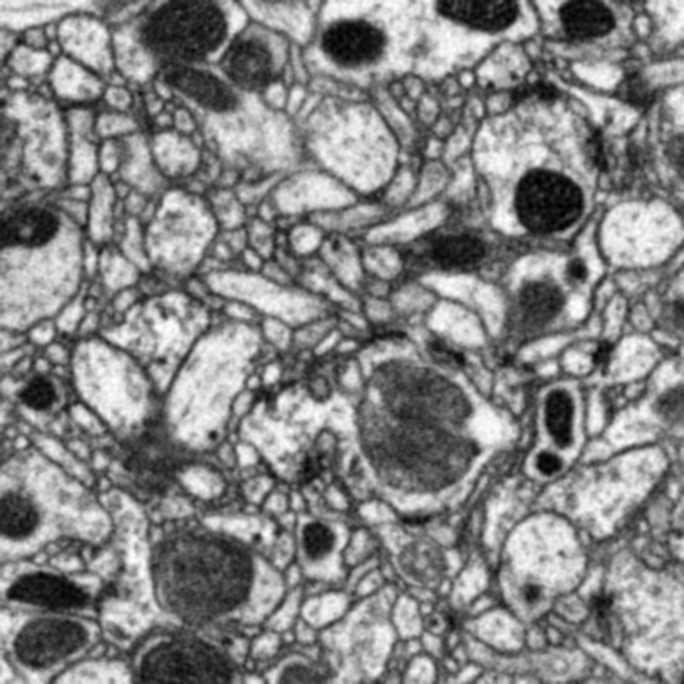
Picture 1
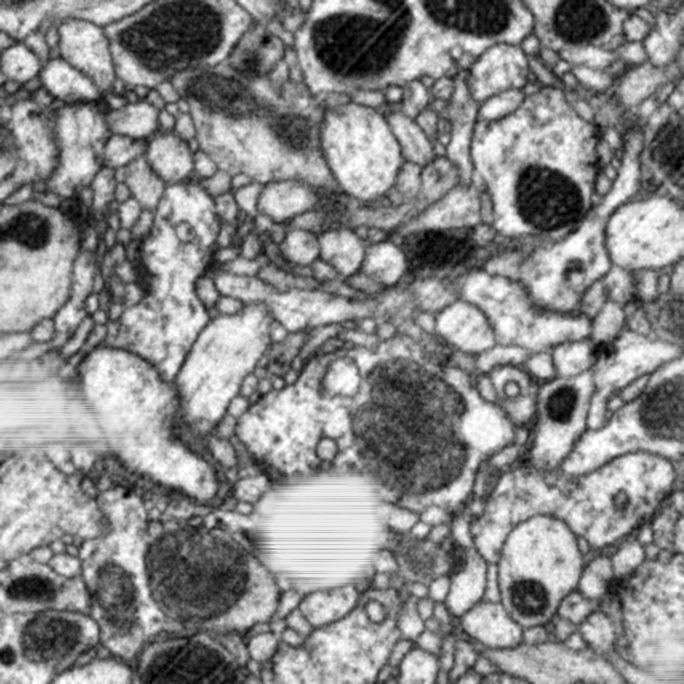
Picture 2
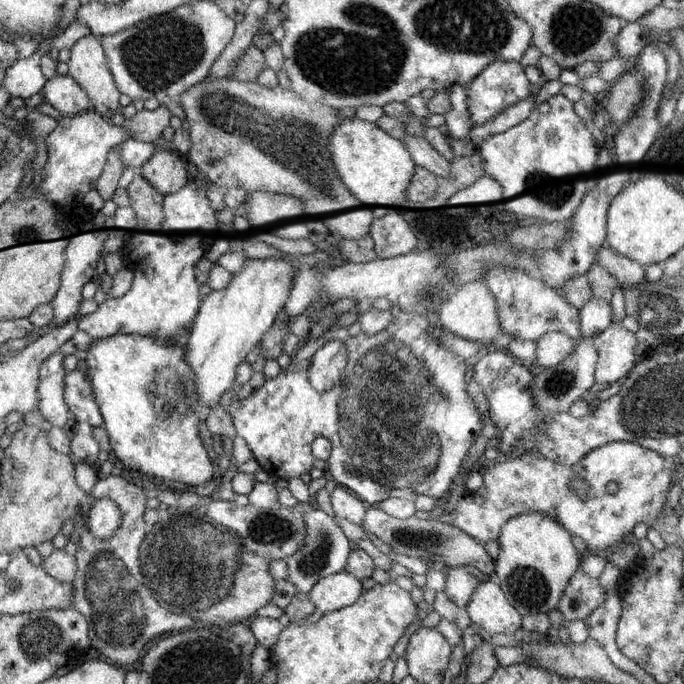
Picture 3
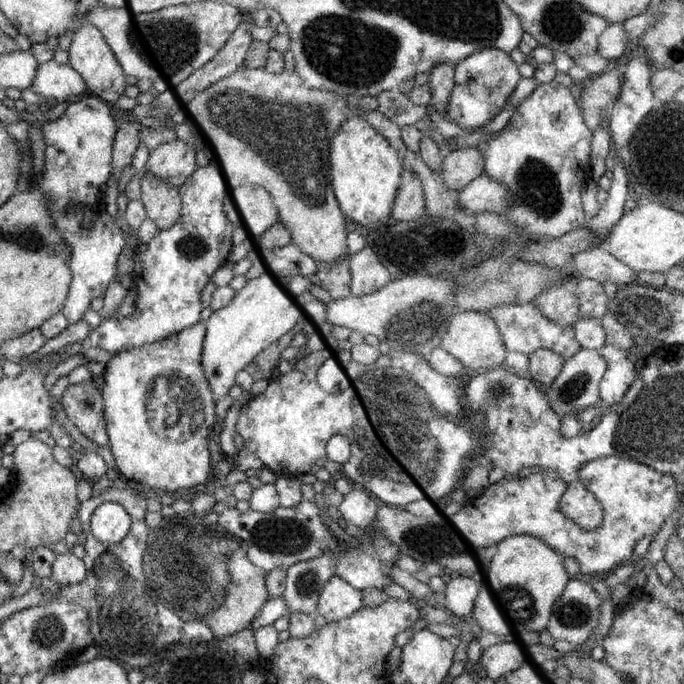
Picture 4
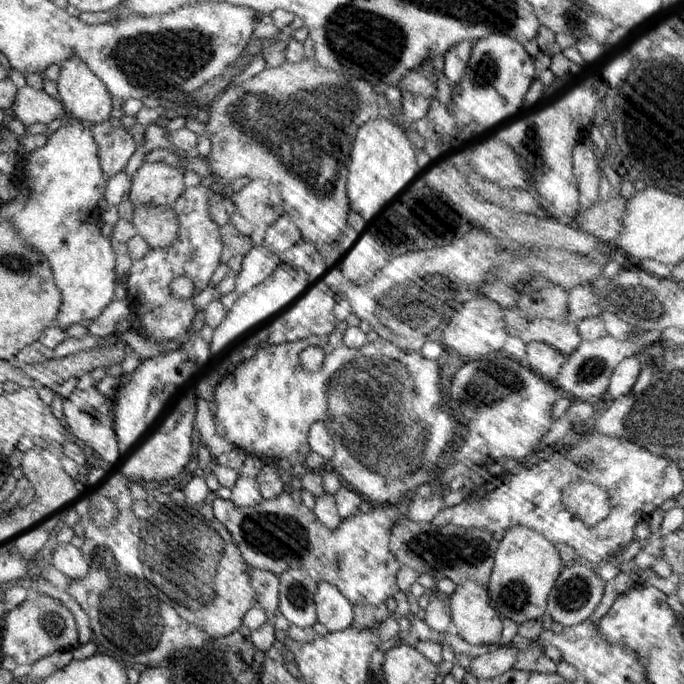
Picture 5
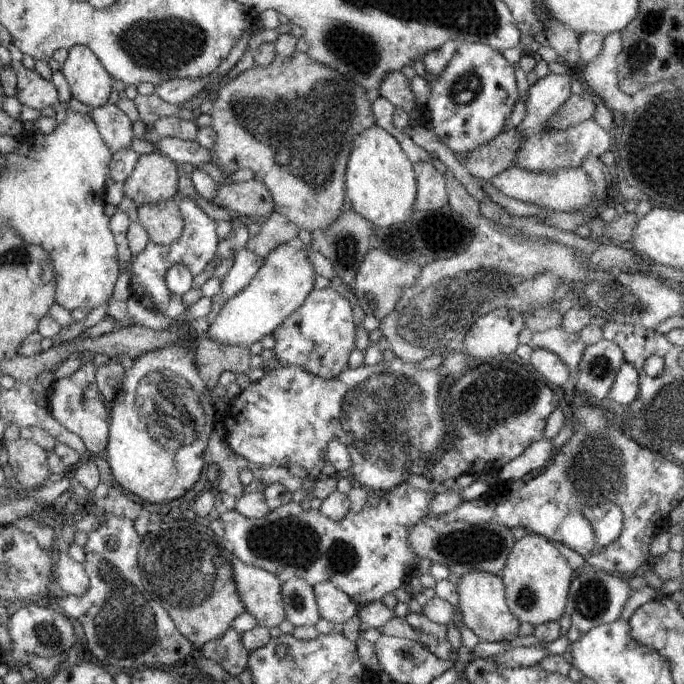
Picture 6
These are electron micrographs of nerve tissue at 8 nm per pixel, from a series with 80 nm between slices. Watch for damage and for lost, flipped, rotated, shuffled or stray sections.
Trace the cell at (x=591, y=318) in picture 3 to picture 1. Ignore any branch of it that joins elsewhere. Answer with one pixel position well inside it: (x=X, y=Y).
(x=615, y=315)

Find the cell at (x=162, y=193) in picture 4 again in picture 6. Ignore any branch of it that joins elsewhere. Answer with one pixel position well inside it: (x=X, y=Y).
(x=164, y=222)

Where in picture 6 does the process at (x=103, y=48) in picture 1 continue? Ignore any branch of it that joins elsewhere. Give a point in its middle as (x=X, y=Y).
(x=90, y=82)

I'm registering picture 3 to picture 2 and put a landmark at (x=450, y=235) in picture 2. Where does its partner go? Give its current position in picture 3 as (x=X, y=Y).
(x=458, y=214)

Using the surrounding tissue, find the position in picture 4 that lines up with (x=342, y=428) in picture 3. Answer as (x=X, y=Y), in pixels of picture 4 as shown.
(x=359, y=428)

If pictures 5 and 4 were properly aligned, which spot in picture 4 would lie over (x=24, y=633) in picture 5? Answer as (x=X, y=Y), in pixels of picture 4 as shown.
(x=21, y=641)

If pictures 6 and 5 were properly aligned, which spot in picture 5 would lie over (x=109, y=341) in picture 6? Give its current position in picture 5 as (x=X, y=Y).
(x=114, y=352)

